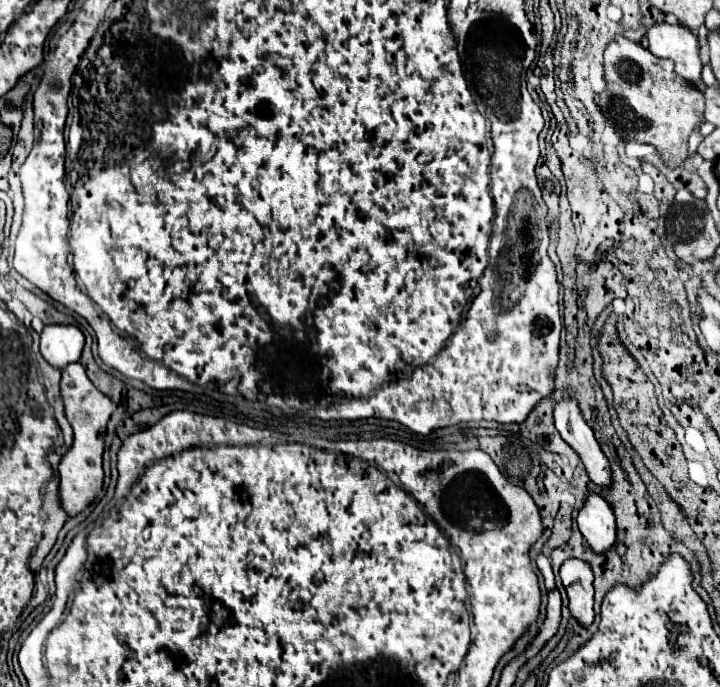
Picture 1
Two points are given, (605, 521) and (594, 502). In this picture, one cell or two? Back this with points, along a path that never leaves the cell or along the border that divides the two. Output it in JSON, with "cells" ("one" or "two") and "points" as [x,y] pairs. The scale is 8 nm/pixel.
{"cells":"one","points":[[600,511]]}

